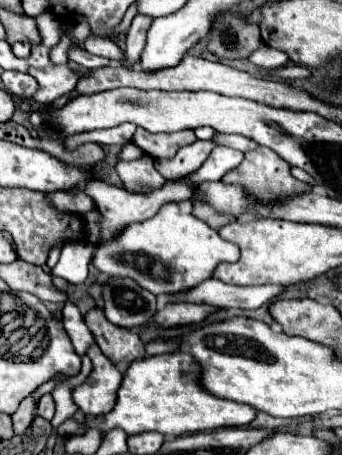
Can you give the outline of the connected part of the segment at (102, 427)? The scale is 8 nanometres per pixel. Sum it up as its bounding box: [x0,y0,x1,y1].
[58,353,256,439]

